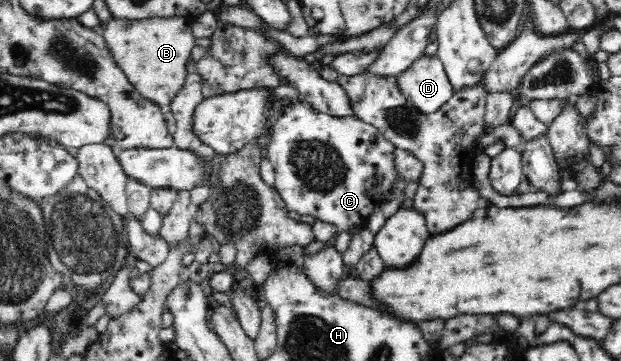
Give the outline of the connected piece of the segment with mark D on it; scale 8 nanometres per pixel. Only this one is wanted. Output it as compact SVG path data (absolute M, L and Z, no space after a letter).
M423 56L407 67L397 82L406 101L427 116L437 112L455 92L444 65L437 57Z

